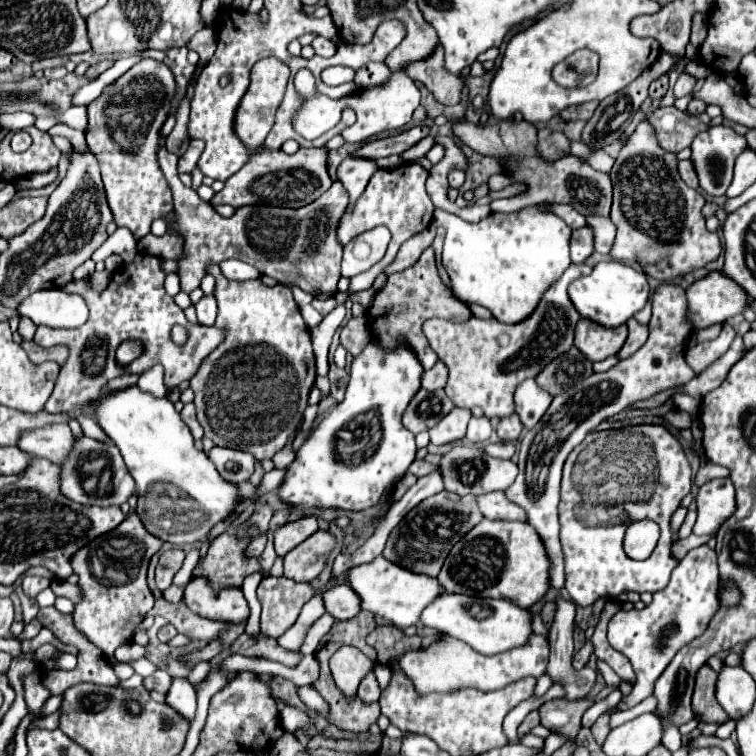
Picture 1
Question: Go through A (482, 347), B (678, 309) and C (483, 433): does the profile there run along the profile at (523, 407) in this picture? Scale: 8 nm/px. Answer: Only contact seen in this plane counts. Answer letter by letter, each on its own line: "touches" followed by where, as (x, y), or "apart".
A: touches (515, 391)
B: touches (542, 416)
C: apart

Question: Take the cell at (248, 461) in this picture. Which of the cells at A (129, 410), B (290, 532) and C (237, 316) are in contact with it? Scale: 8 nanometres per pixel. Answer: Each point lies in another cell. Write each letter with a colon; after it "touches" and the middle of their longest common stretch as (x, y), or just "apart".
A: touches (218, 472)
B: apart
C: touches (238, 449)

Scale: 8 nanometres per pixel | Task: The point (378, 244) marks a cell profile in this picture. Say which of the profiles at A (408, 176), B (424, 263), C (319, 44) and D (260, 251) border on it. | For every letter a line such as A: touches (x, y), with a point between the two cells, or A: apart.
A: touches (386, 248)
B: apart
C: apart
D: touches (341, 260)

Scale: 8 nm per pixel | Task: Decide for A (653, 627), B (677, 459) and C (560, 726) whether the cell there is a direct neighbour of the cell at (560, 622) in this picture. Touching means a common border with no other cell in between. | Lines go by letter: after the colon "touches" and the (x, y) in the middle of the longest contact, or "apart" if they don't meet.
A: apart
B: touches (572, 601)
C: touches (575, 700)

